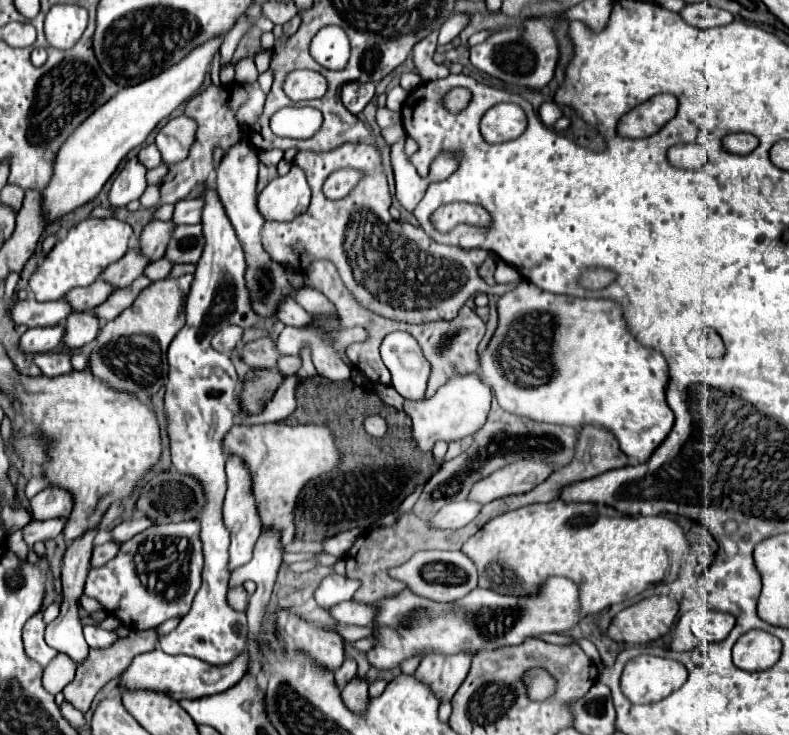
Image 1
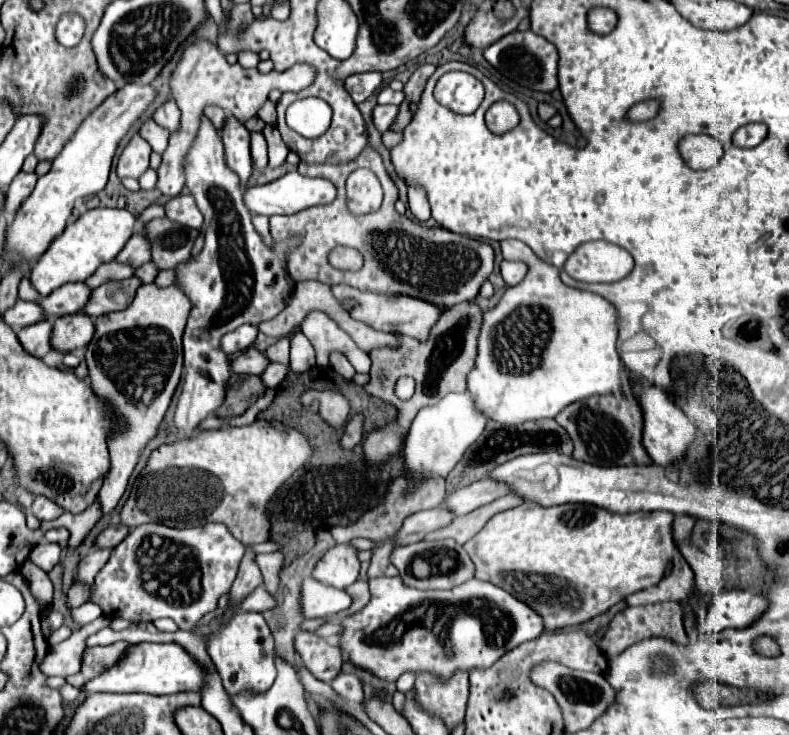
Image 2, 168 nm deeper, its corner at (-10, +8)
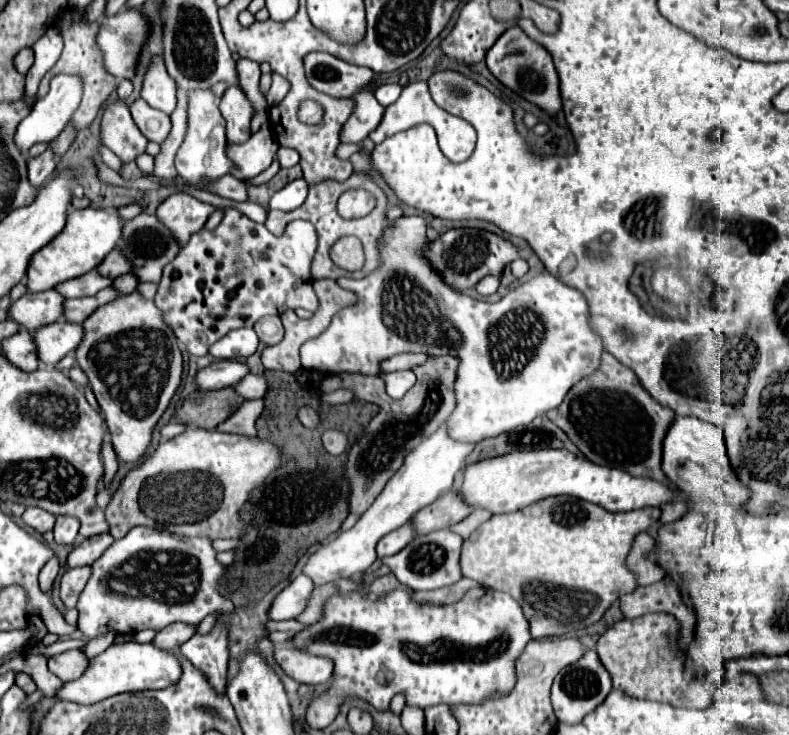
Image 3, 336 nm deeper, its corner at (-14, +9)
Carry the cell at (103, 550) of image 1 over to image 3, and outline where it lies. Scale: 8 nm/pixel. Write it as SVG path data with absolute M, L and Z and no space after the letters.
M76 567L76 569L70 569L70 571L66 571L62 575L62 581L60 581L60 599L62 599L66 609L76 607L78 595L80 595L80 591L86 585L88 575L90 575L90 567Z

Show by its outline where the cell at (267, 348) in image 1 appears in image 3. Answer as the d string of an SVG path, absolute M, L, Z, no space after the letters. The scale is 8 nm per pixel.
M216 361L196 373L196 385L200 391L224 389L224 387L232 387L244 375L248 375L248 367L244 363Z

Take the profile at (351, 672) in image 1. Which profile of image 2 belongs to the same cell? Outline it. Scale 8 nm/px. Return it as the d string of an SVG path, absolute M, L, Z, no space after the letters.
M340 674L334 682L332 688L338 696L352 700L352 702L362 702L364 700L364 692L362 692L362 682L358 680L356 674Z

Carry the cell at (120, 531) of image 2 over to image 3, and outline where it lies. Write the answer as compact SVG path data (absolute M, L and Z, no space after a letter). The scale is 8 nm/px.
M96 535L92 539L84 539L78 547L74 547L66 559L66 567L84 567L84 565L92 565L110 545L112 545L114 537L108 535Z

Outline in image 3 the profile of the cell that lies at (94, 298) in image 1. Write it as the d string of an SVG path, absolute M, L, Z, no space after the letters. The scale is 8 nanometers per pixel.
M54 289L40 293L26 293L18 301L12 301L8 307L8 319L16 321L28 331L46 327L62 317L64 297Z

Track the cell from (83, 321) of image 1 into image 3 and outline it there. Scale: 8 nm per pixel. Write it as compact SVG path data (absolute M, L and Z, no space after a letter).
M60 317L56 323L40 327L40 331L34 331L36 355L42 365L52 367L70 351L74 351L80 345L82 337L84 337L82 325L68 323L66 319Z

